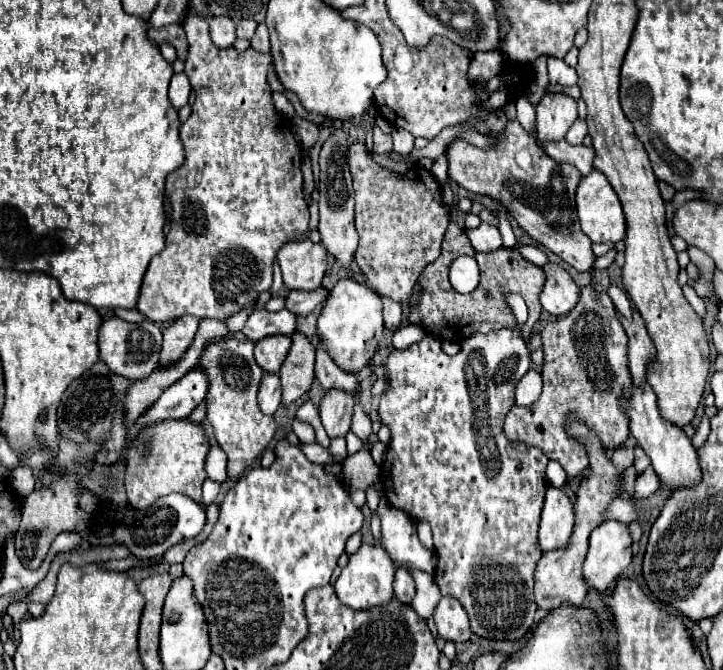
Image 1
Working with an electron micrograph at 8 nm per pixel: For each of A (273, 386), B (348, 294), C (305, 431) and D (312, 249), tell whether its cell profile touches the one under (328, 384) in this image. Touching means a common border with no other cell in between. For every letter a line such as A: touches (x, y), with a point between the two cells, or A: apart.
A: apart
B: touches (335, 362)
C: apart
D: apart

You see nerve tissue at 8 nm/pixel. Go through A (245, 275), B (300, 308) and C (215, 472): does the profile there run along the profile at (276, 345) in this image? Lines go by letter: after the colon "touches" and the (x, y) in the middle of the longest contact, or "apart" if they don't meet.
A: apart
B: apart
C: apart

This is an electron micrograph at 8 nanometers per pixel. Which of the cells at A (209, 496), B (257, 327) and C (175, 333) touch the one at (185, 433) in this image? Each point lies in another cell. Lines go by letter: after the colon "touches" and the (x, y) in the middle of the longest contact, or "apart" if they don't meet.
A: touches (201, 489)
B: apart
C: apart

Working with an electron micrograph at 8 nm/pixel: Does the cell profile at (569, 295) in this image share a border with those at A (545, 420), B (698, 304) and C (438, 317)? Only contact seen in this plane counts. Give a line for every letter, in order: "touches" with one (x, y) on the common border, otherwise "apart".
A: touches (573, 308)
B: apart
C: touches (542, 288)

